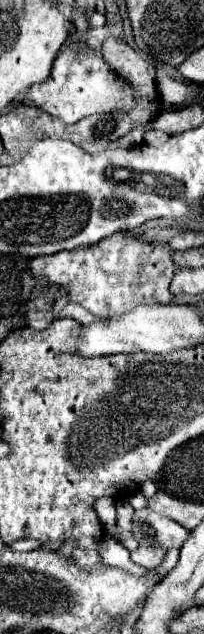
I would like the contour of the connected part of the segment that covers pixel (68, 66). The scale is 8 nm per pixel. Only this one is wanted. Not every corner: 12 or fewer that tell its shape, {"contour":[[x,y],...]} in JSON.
{"contour":[[66,49],[20,97],[64,123],[130,111],[132,85],[102,55]]}

